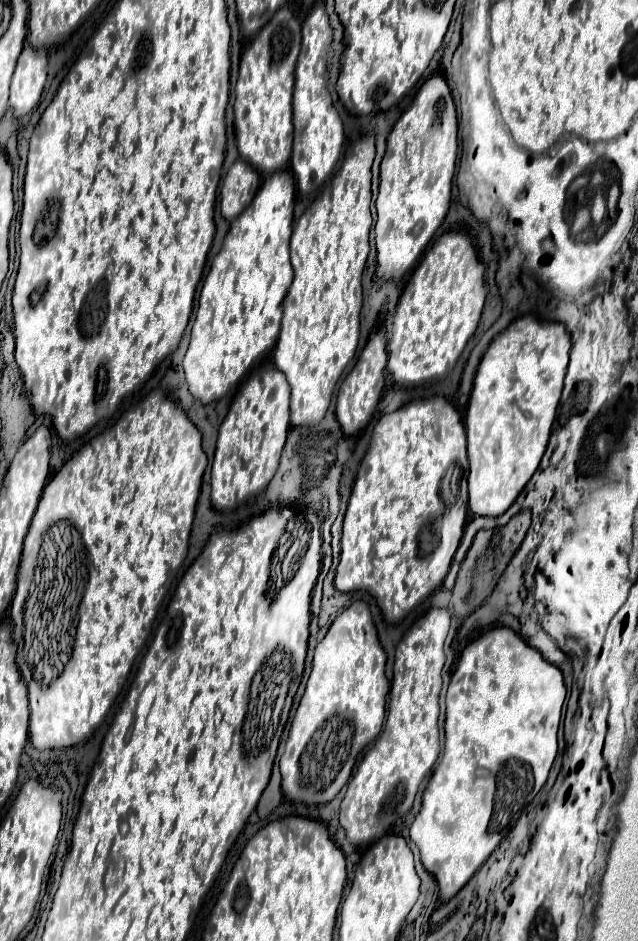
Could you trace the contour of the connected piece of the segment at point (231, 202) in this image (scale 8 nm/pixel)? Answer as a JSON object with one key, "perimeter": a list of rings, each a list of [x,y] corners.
{"perimeter":[[[236,159],[234,165],[228,169],[220,189],[222,217],[228,221],[238,217],[250,205],[258,187],[260,187],[258,171],[250,163]]]}

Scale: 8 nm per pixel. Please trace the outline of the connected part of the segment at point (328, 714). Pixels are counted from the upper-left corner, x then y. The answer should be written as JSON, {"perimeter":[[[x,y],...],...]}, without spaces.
{"perimeter":[[[354,601],[346,611],[342,611],[334,619],[326,637],[314,649],[312,673],[308,677],[304,697],[294,715],[284,755],[280,759],[282,791],[288,799],[304,801],[308,805],[320,805],[332,801],[338,795],[338,791],[346,785],[352,767],[356,765],[358,753],[372,739],[376,739],[384,723],[386,695],[390,691],[390,683],[384,675],[384,667],[386,667],[386,653],[380,647],[370,609],[364,601]]]}

